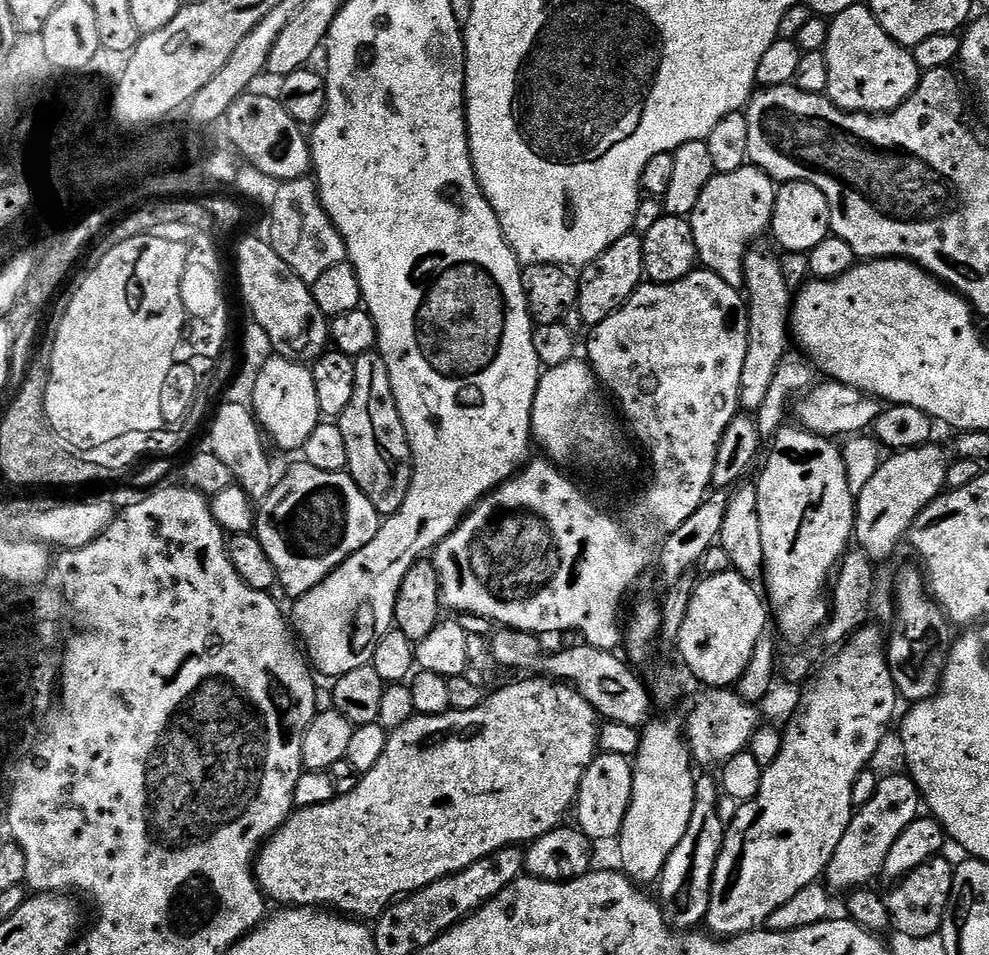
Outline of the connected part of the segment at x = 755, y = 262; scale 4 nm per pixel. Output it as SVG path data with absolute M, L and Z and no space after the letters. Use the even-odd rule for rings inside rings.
M749 251L744 258L744 288L748 305L748 349L746 362L742 366L742 386L740 387L740 406L745 413L756 414L770 384L774 380L790 344L790 313L794 303L793 289L788 287L788 279L784 277L784 266L768 252Z

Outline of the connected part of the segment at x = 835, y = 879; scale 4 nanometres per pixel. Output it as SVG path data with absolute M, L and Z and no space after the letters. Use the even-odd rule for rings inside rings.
M911 775L884 776L868 804L859 807L852 815L850 826L838 844L834 858L828 863L827 885L833 890L845 892L869 885L874 876L879 877L883 864L894 842L908 826L919 818L922 810L920 788Z

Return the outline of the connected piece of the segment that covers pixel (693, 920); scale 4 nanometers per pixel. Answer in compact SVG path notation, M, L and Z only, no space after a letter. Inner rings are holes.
M699 775L695 784L694 811L690 825L658 881L660 902L669 924L680 932L697 929L709 912L709 899L712 896L713 872L716 869L718 854L724 845L727 825L718 815L718 800L721 797L720 784L710 776Z

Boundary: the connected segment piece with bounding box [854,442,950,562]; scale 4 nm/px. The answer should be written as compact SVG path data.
M929 442L919 448L897 451L889 455L880 469L870 478L864 488L859 489L856 501L856 526L854 540L863 551L880 562L896 552L900 539L909 535L912 523L926 505L945 491L948 482L950 459L936 442Z

